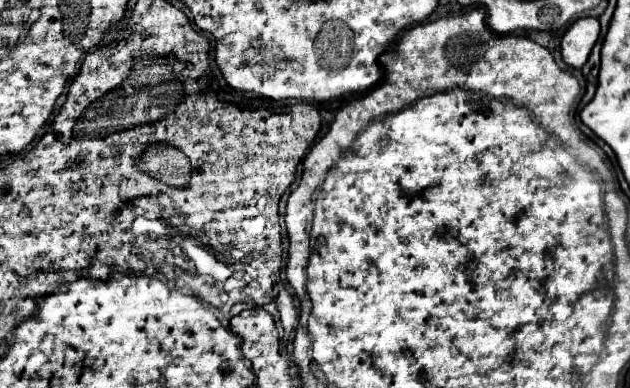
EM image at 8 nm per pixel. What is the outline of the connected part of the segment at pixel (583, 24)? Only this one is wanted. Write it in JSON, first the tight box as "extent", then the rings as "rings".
{"extent":[561,18,599,68],"rings":[[[581,18],[577,20],[561,40],[563,62],[573,68],[583,68],[589,60],[589,54],[599,38],[599,20],[597,18]]]}

